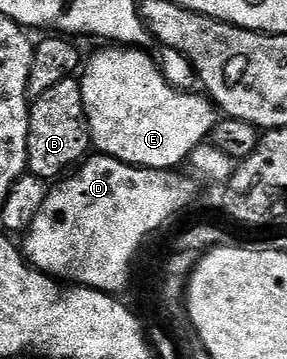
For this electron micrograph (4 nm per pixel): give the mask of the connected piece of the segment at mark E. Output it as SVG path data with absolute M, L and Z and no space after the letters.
M142 49L110 50L114 51L98 51L87 63L85 60L80 75L93 146L101 154L111 155L137 167L151 167L157 171L181 168L193 151L209 140L210 131L216 124L213 102L201 94L185 95L185 90L168 85L168 81L162 76L162 70L154 62L153 54Z

